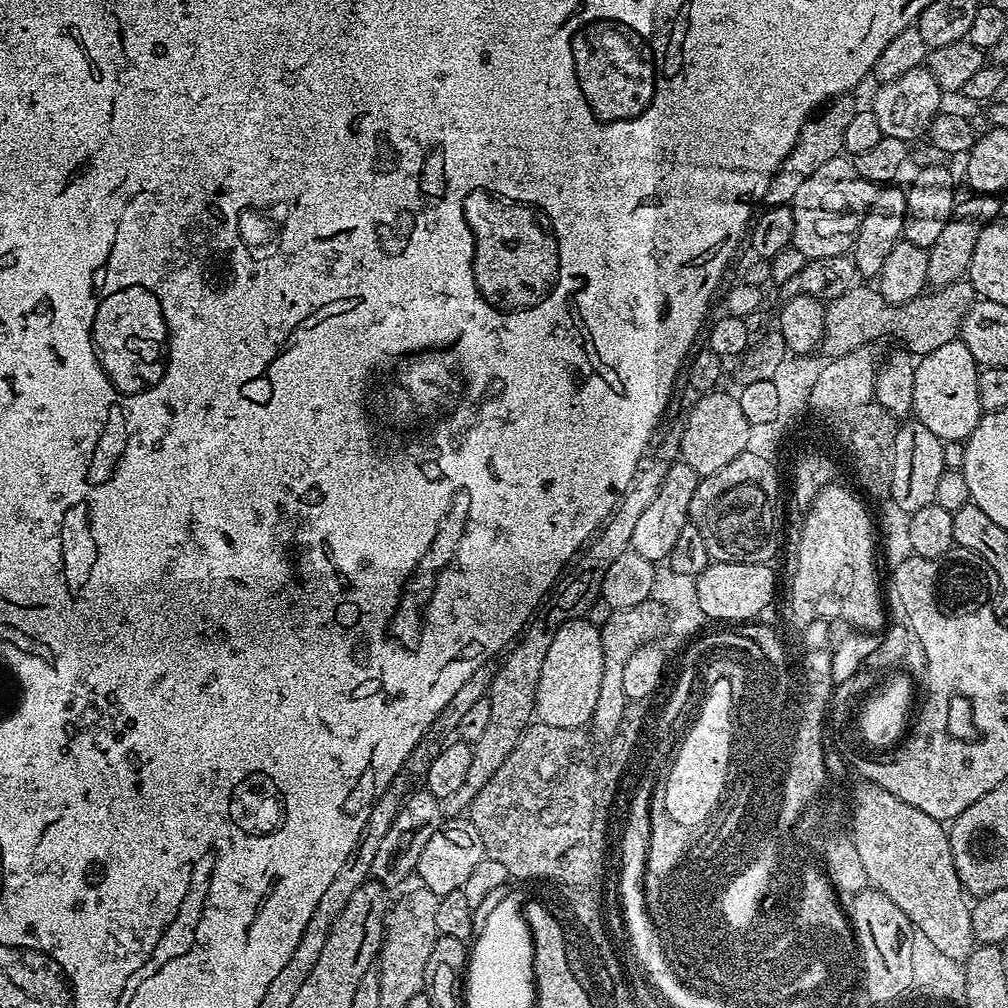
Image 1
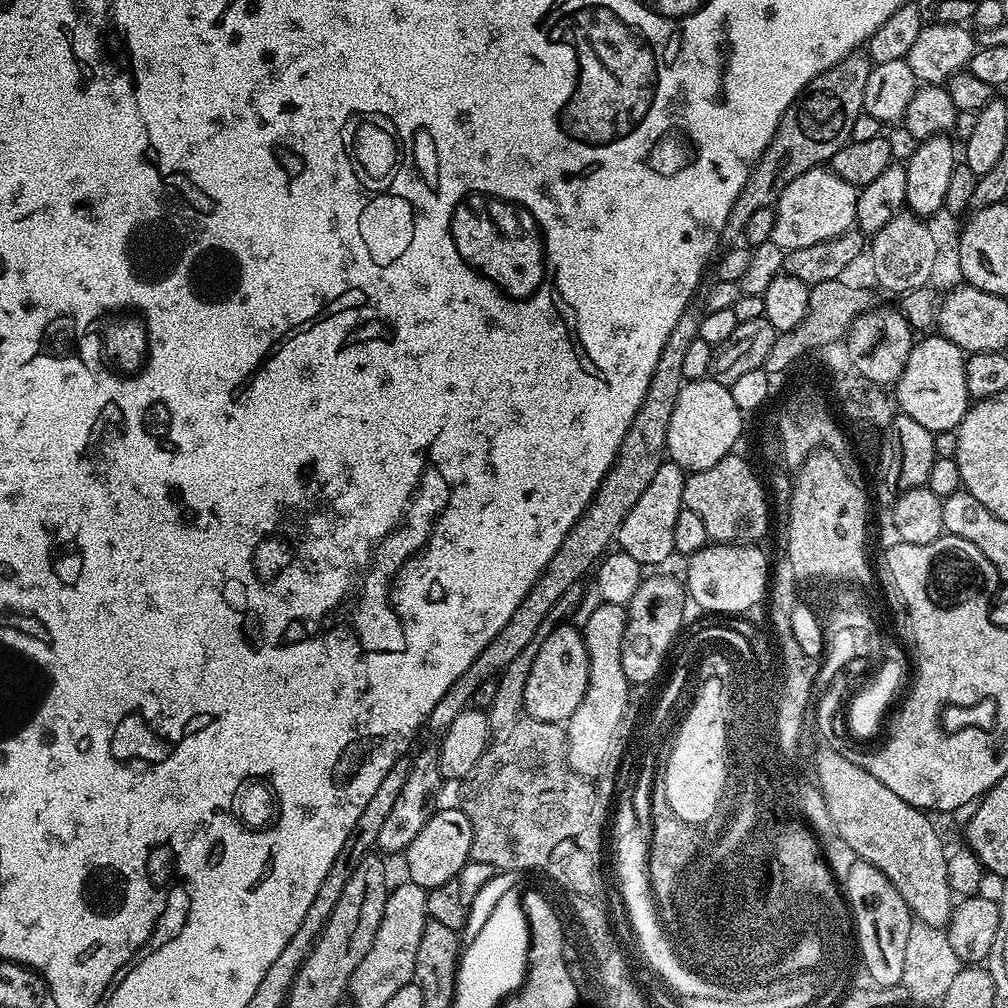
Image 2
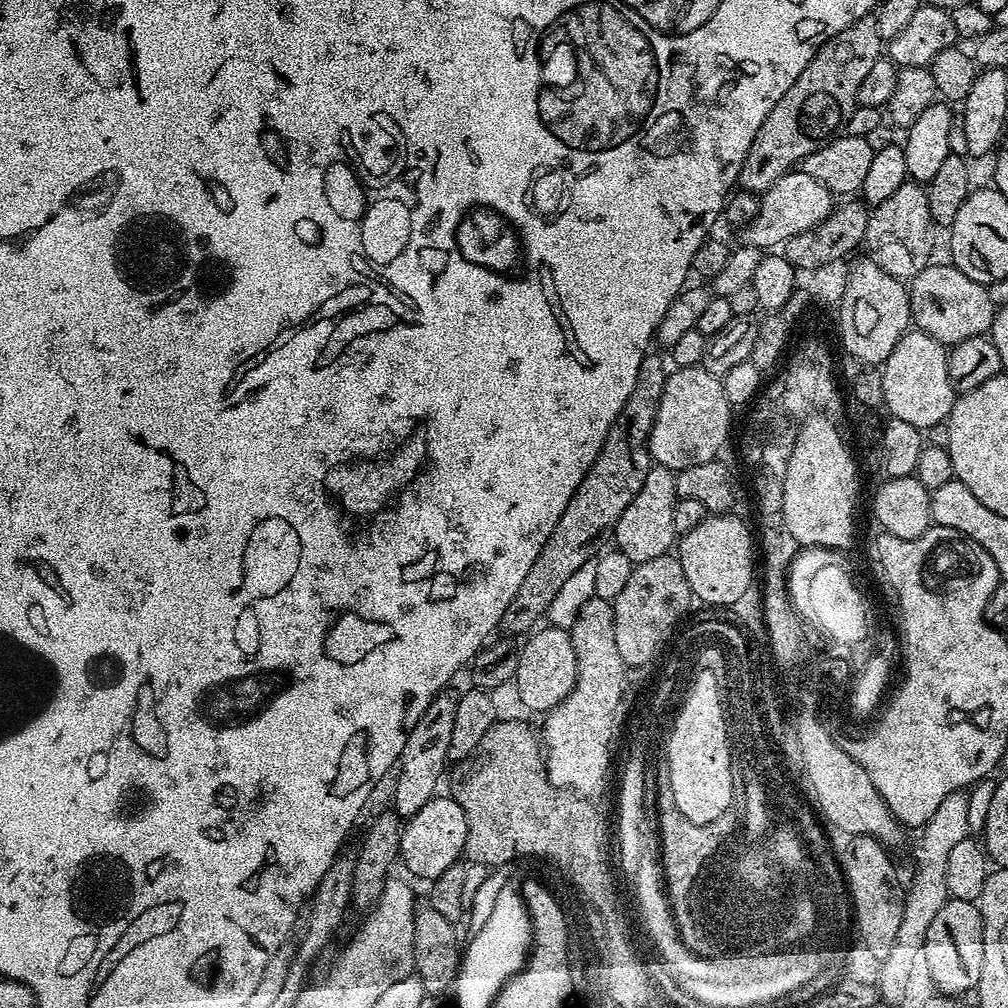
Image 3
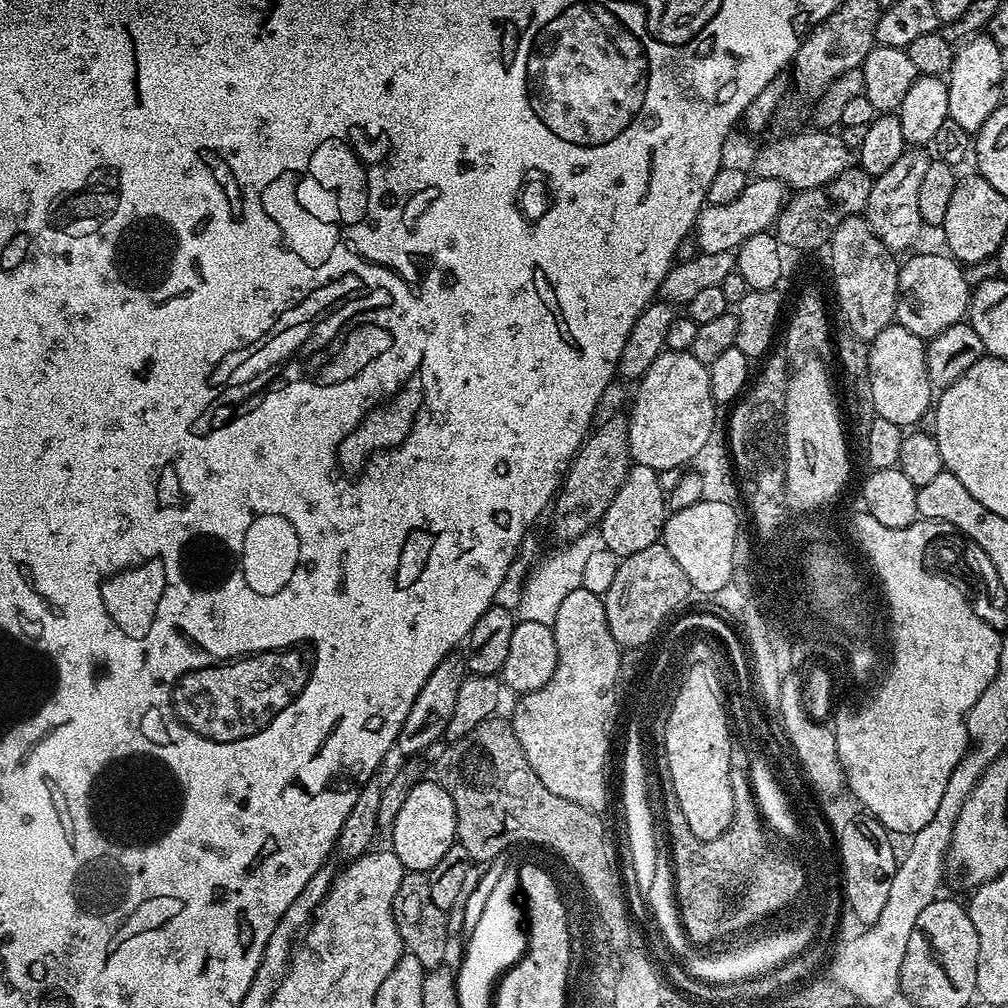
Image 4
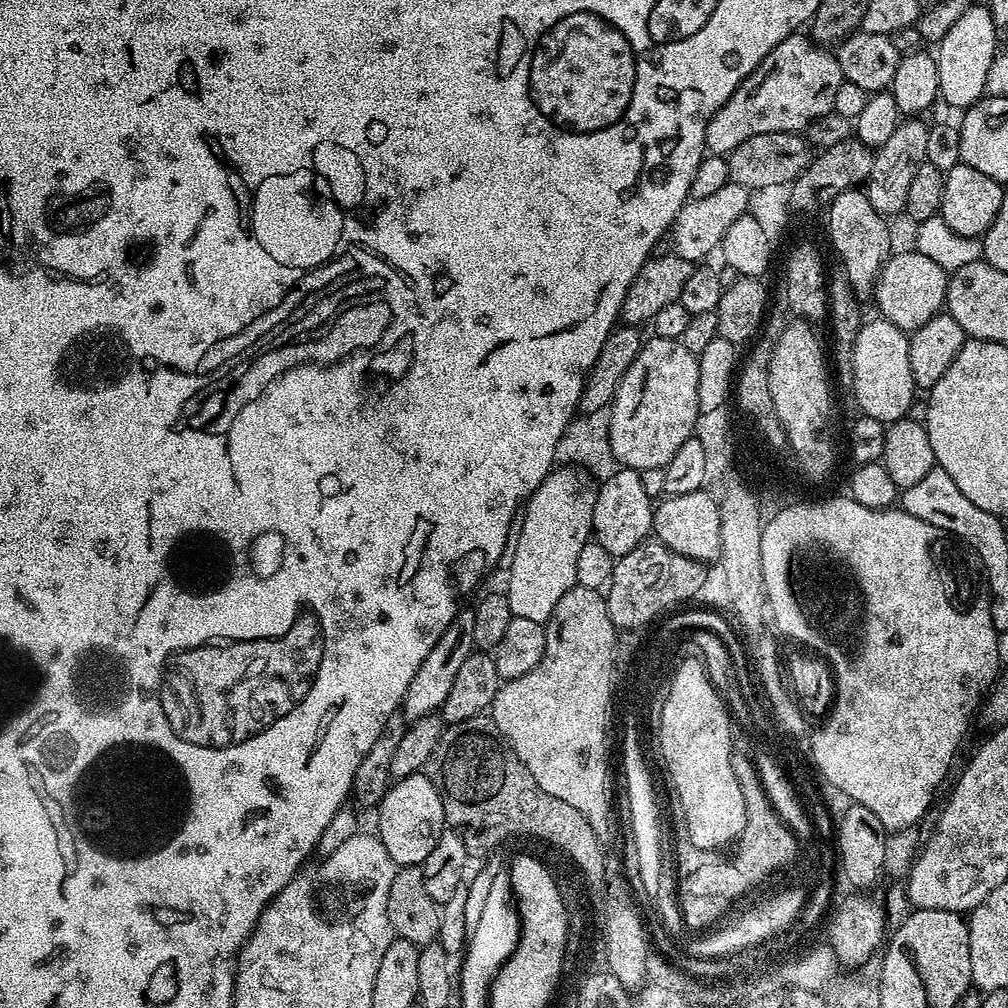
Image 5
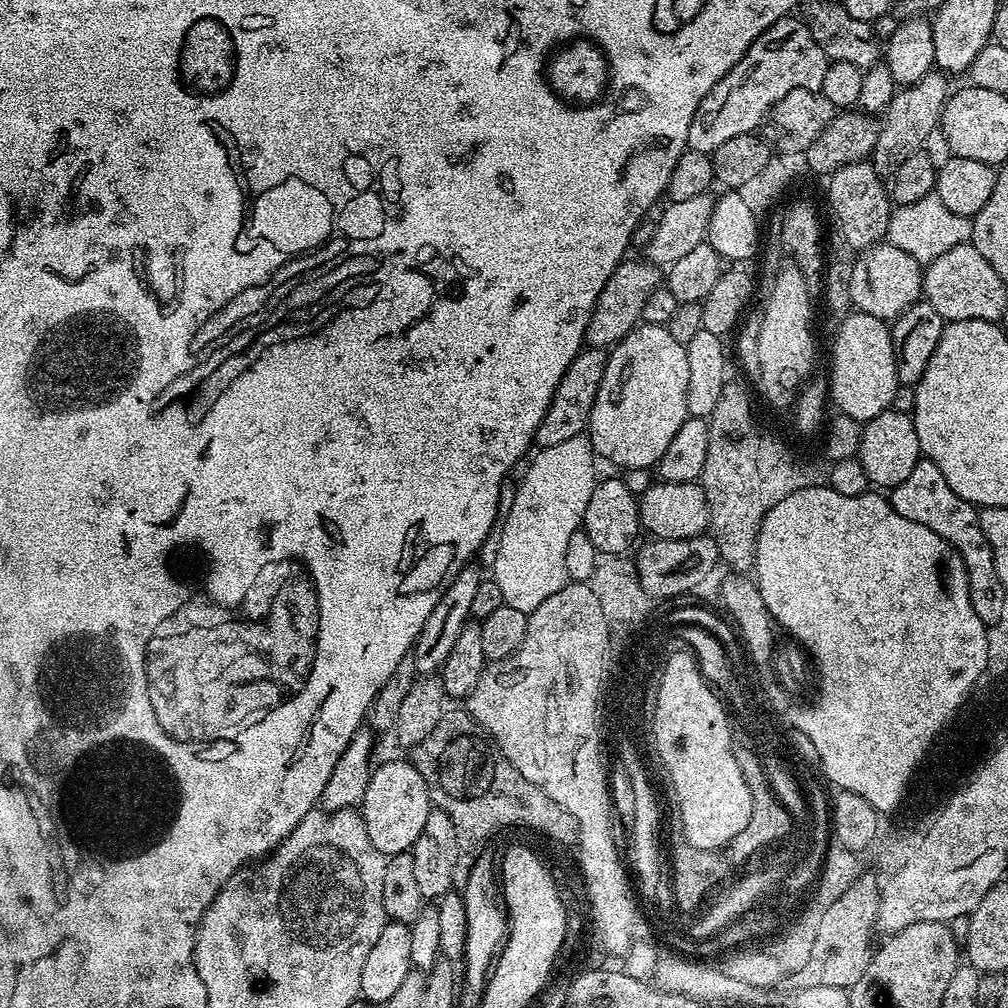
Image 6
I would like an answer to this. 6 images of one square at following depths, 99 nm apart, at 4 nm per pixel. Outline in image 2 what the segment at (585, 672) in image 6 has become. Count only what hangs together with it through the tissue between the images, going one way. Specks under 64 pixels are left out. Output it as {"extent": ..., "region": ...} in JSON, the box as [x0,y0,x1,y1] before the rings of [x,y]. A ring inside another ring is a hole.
{"extent":[566,602,628,778],"region":[[[603,602],[590,614],[590,618],[582,625],[590,678],[586,686],[586,694],[574,710],[574,714],[566,721],[568,734],[568,764],[579,776],[594,778],[594,758],[600,758],[602,738],[606,736],[606,712],[614,712],[614,700],[620,700],[620,682],[627,680],[622,670],[622,638],[626,634],[628,610],[622,604],[605,604]]]}

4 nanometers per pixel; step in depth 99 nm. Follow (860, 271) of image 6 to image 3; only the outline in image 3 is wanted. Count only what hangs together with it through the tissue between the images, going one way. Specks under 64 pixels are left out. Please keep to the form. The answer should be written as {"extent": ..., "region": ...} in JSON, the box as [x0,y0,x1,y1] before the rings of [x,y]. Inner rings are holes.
{"extent":[908,263,997,346],"region":[[[929,263],[910,281],[908,297],[912,307],[912,324],[945,346],[961,344],[966,338],[985,335],[991,329],[997,309],[988,293],[991,291],[985,285],[974,282],[974,278],[966,278],[966,274],[962,274],[955,264],[936,263]]]}

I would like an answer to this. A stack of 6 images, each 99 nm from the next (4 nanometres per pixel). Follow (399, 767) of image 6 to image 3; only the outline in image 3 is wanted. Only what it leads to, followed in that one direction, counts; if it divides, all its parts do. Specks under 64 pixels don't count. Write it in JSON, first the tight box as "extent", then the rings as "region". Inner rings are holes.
{"extent":[399,794,466,882],"region":[[[437,794],[432,797],[430,802],[426,802],[418,814],[407,817],[400,834],[400,855],[399,859],[404,860],[408,867],[407,875],[409,877],[417,876],[420,880],[431,882],[437,880],[442,874],[442,870],[450,870],[452,864],[457,863],[464,856],[464,847],[466,846],[466,814],[462,814],[462,806],[453,800],[451,795]]]}

